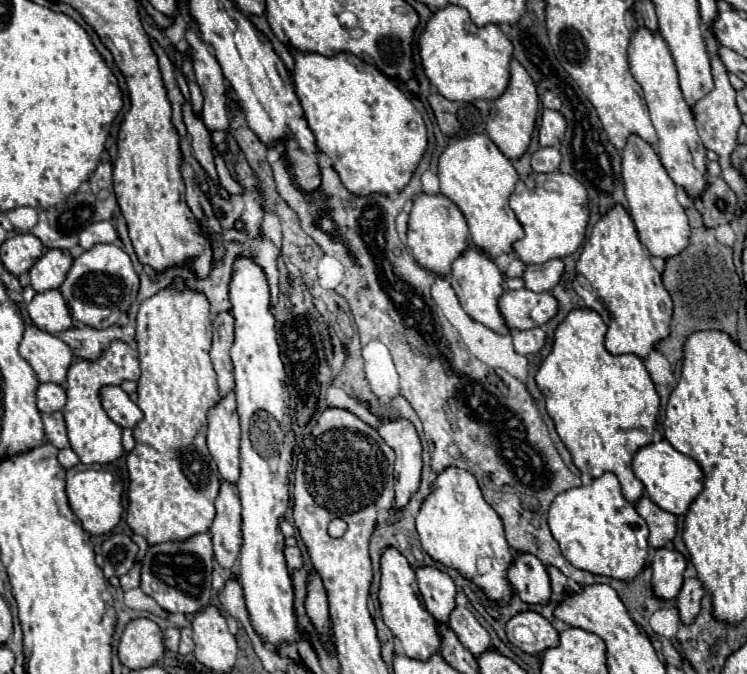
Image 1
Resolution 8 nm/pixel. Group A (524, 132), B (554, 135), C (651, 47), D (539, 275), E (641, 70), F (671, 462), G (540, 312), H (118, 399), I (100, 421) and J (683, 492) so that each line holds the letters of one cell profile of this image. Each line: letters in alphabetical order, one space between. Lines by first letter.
A
B
C E
D
F J
G
H
I

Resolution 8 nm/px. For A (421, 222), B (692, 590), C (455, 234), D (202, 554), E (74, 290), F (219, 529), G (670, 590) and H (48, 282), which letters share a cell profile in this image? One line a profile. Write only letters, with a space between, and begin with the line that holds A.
A C
B
D
E
F
G
H

